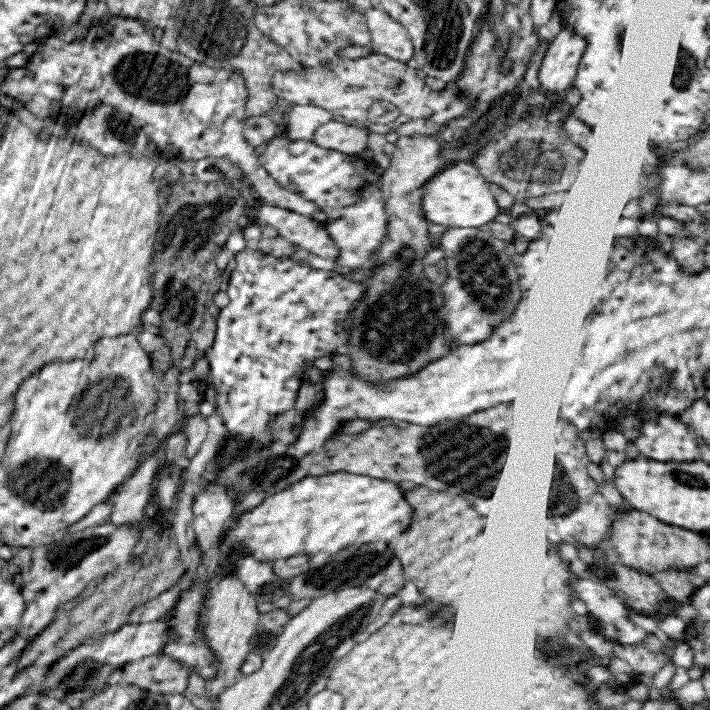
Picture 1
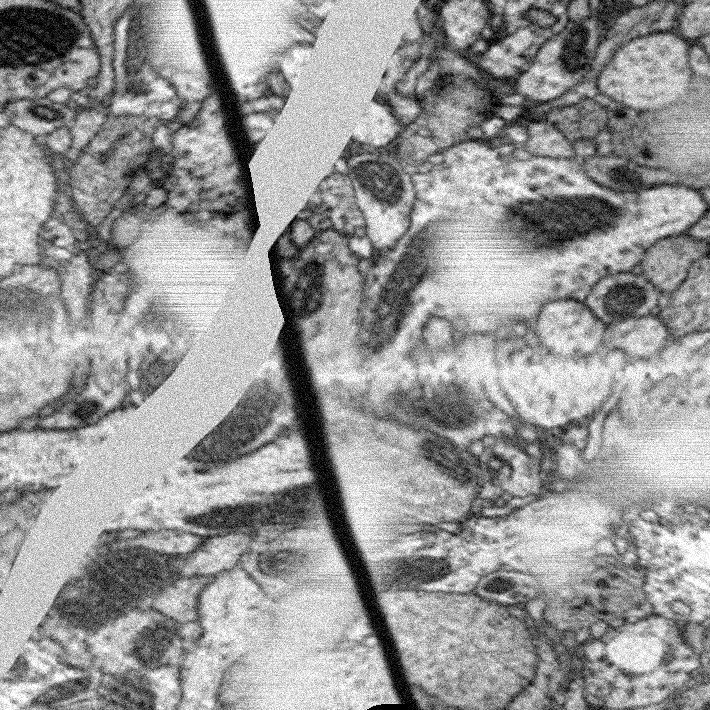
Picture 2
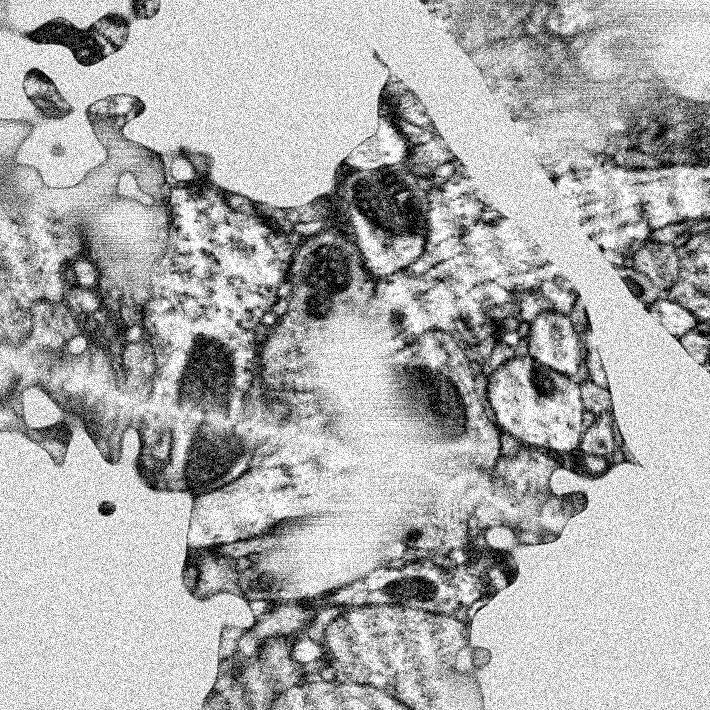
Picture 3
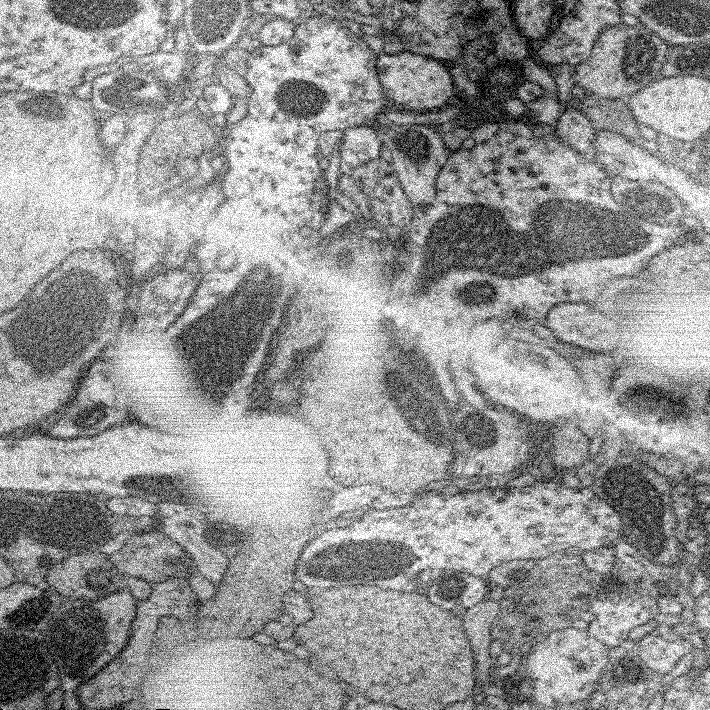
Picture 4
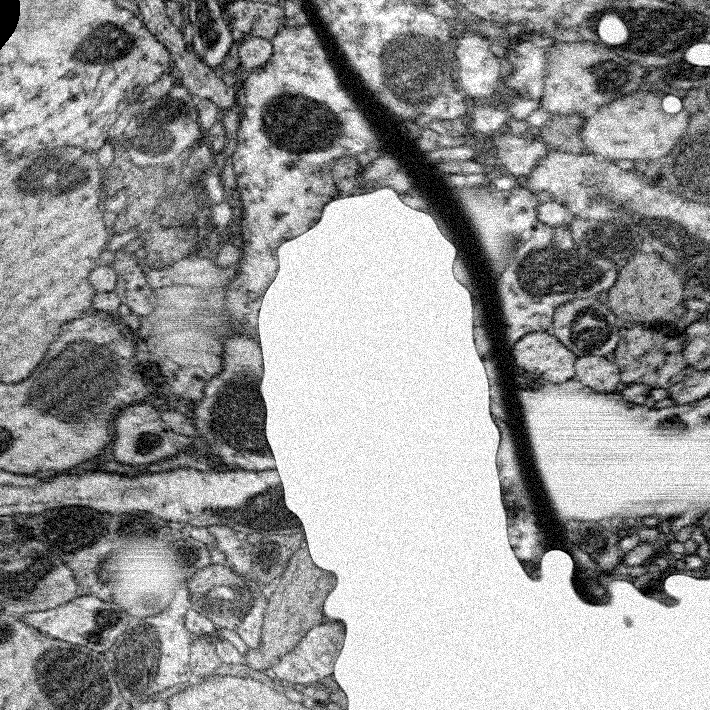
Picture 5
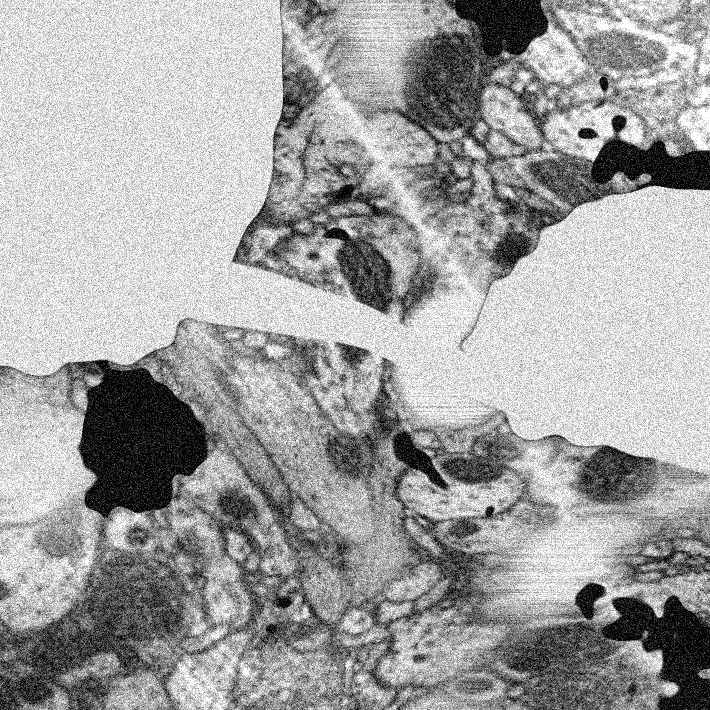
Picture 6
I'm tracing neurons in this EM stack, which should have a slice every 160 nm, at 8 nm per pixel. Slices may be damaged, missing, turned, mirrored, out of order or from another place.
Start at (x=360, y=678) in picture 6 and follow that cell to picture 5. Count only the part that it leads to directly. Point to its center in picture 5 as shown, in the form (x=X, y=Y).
(x=324, y=651)

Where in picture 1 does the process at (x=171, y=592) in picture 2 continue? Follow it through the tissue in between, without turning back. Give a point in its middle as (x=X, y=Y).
(x=163, y=675)

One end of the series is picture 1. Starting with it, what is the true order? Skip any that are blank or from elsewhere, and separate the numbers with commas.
1, 3, 2, 4, 5, 6

